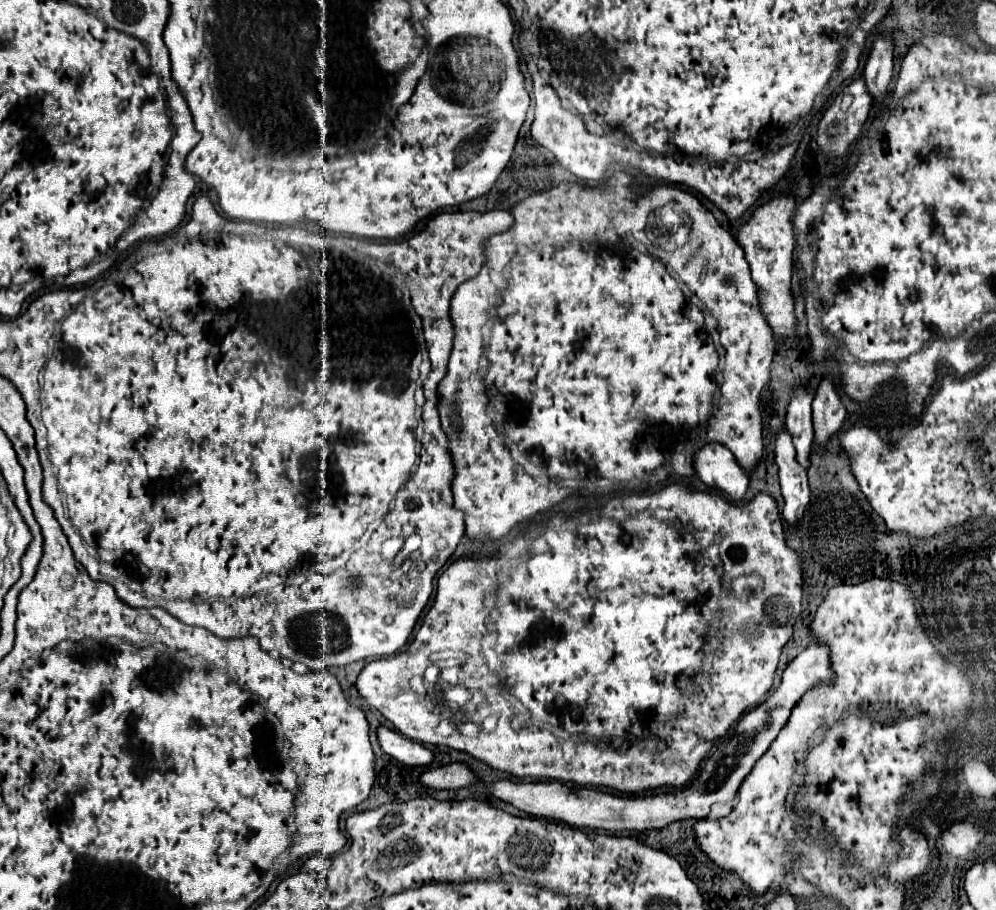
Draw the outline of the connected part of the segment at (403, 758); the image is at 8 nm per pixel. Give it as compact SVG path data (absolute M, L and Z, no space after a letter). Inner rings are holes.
M386 726L378 728L378 742L380 748L392 756L394 760L406 764L406 766L430 766L434 762L434 752L426 746L402 736L396 730L390 730Z

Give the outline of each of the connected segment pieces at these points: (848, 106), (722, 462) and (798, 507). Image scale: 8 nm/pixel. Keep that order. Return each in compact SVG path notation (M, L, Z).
M862 78L850 82L836 102L824 112L818 124L818 144L830 156L842 156L850 142L858 138L868 112L872 106L872 96L866 90Z
M708 444L698 450L694 468L708 488L722 492L730 500L740 500L748 490L748 474L738 468L734 454L720 444Z
M784 430L776 438L776 464L780 468L780 488L784 496L782 516L790 526L796 526L810 502L810 488L806 480L806 470L796 462L796 452L790 434Z

